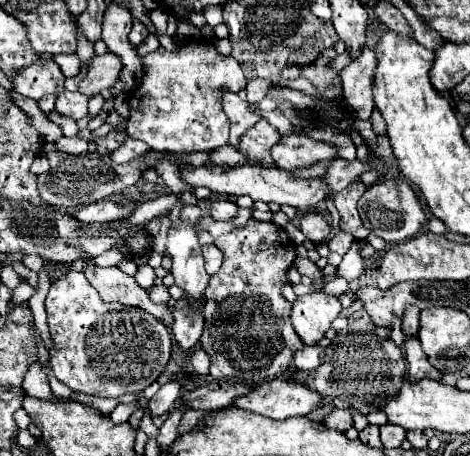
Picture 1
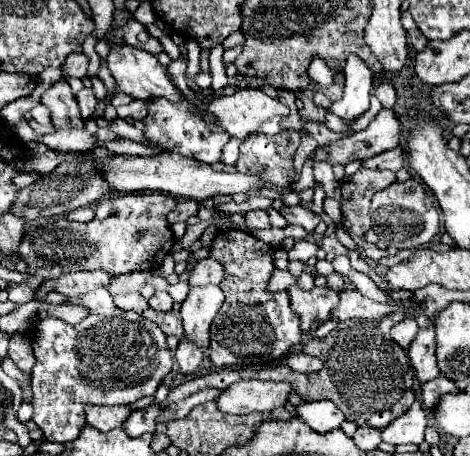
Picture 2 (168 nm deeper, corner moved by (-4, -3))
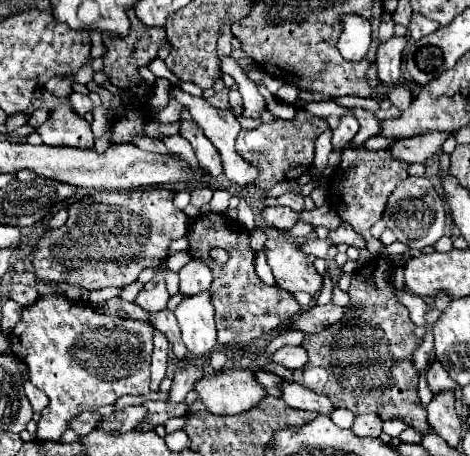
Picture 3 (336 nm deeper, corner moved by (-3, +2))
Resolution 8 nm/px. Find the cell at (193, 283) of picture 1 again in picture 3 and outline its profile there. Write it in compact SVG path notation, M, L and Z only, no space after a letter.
M209 292L183 298L175 316L183 332L183 342L193 356L209 354L217 348L217 330Z

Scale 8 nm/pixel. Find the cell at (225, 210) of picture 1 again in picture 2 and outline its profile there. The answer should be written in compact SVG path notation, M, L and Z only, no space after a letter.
M244 211L244 221L248 225L248 229L266 229L270 227L270 221L268 221L268 215L266 211Z

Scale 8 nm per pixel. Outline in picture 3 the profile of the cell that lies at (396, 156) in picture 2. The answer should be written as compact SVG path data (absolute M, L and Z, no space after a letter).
M429 132L397 140L395 144L391 144L391 154L407 164L427 162L431 156L435 156L441 150L441 144L447 140L447 136L449 132Z

